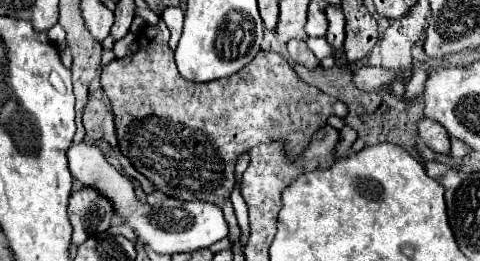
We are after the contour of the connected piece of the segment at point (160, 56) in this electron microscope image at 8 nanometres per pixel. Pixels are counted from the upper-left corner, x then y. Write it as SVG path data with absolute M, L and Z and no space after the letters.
M160 19L158 25L146 25L138 35L138 51L116 59L102 67L100 83L110 97L116 137L124 157L130 159L136 171L140 171L148 181L152 181L162 193L182 199L182 201L204 201L220 205L224 217L230 225L230 241L234 243L240 229L236 223L234 207L230 203L230 193L234 189L234 163L240 153L248 153L254 145L260 143L282 143L284 153L296 159L312 143L312 137L320 127L326 125L330 115L346 117L348 109L342 101L318 91L316 87L304 83L292 65L278 53L260 51L244 69L232 77L218 81L194 85L180 77L174 53L168 47L170 31Z

